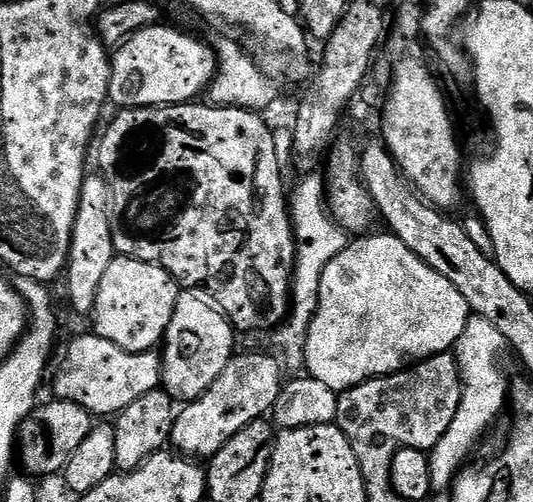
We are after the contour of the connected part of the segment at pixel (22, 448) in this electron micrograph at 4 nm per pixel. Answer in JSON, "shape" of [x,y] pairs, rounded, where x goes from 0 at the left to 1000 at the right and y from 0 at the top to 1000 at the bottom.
{"shape":[[[94,795],[88,807],[73,805],[64,821],[41,837],[34,855],[30,910],[66,952],[94,950],[99,942],[114,944],[122,936],[128,914],[158,875],[174,859],[178,833],[158,811],[133,799]]]}

